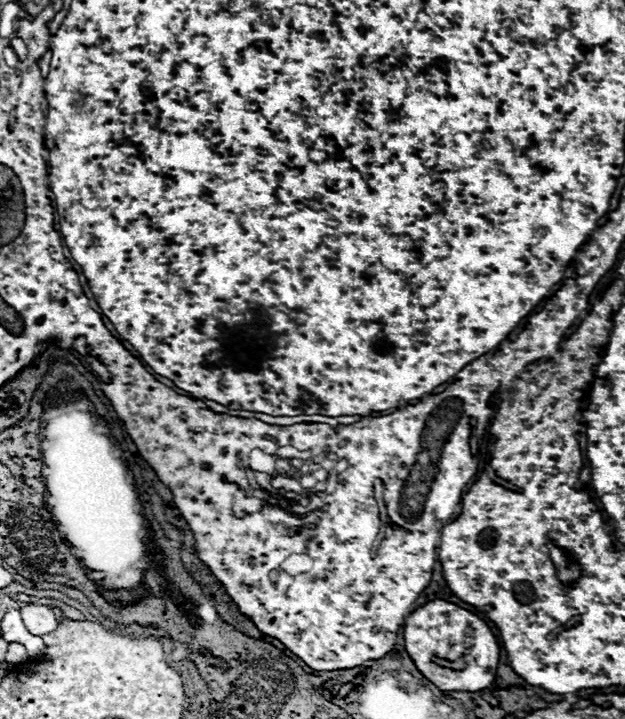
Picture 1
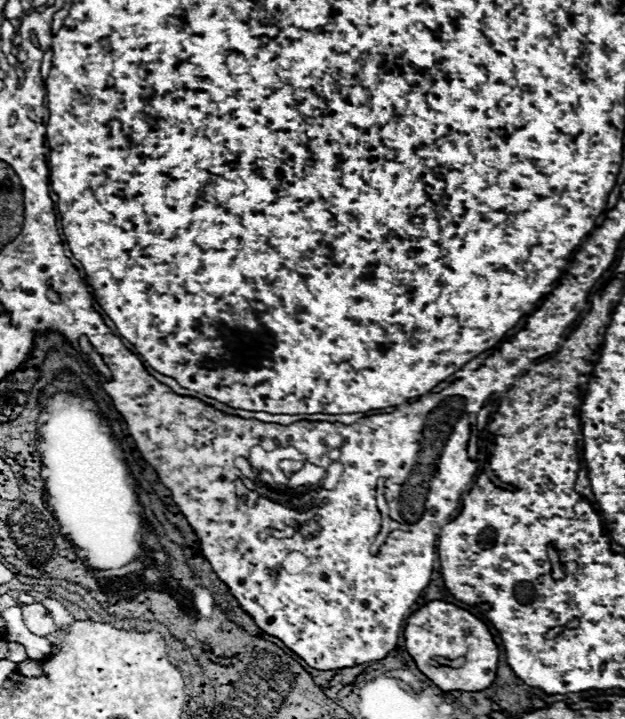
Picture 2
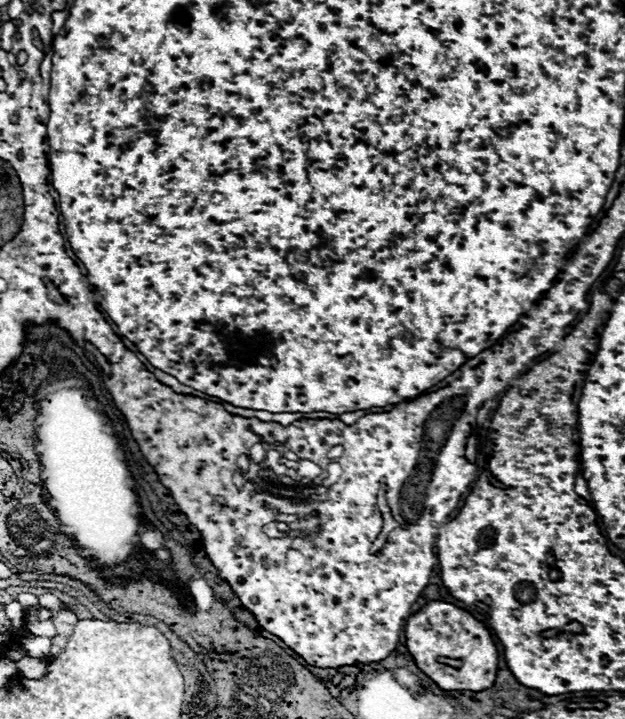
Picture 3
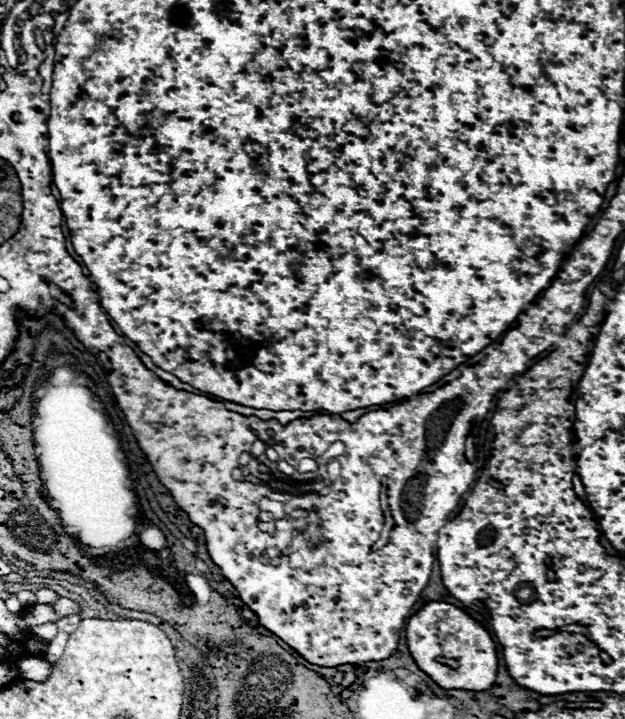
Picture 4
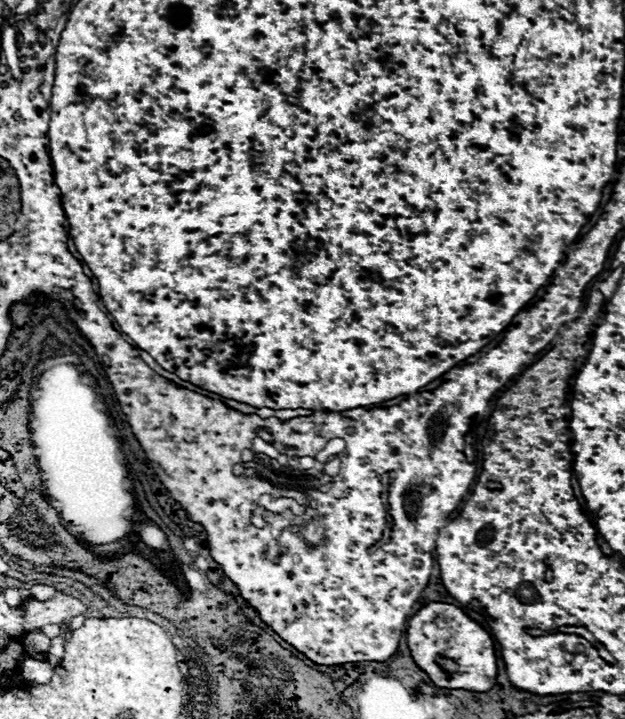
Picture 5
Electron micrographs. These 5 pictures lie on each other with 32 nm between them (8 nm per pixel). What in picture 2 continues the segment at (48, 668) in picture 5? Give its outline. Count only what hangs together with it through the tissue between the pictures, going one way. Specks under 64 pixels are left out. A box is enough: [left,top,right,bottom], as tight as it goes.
[18,658,42,676]

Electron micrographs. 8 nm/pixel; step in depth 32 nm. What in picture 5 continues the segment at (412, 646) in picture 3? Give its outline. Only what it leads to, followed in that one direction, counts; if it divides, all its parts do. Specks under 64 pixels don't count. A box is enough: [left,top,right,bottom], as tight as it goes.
[408,602,496,692]

